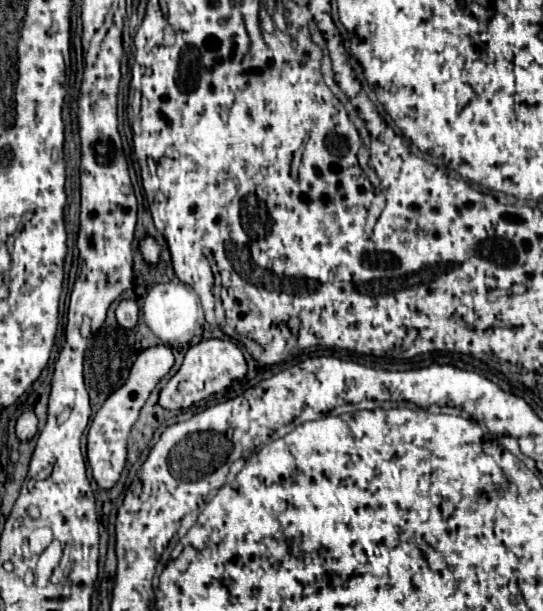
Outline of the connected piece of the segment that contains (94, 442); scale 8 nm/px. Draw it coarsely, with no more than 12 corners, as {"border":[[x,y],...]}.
{"border":[[168,346],[142,350],[88,430],[100,488],[126,464],[126,440],[148,394],[174,366]]}

